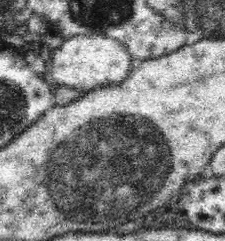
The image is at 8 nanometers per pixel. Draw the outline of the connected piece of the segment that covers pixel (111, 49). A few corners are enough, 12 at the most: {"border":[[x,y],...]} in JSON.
{"border":[[74,35],[50,52],[57,85],[120,84],[133,55],[106,35]]}

